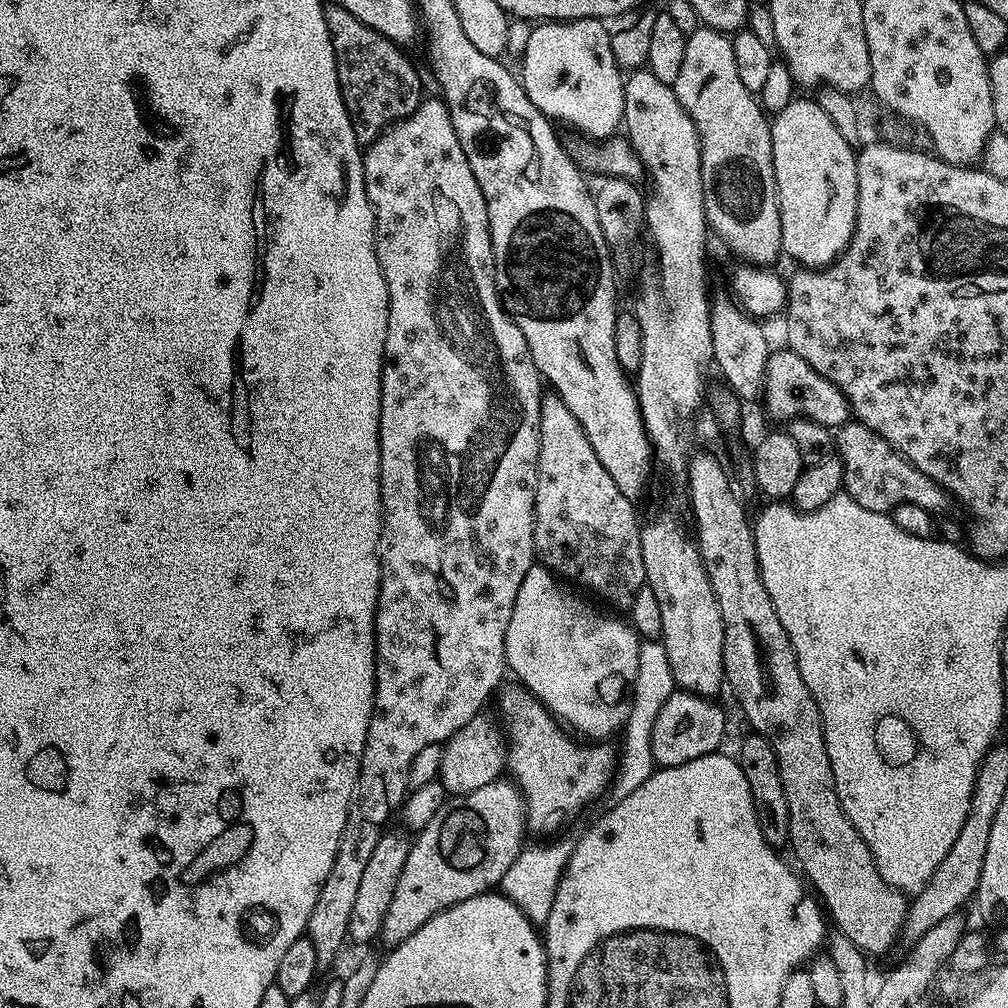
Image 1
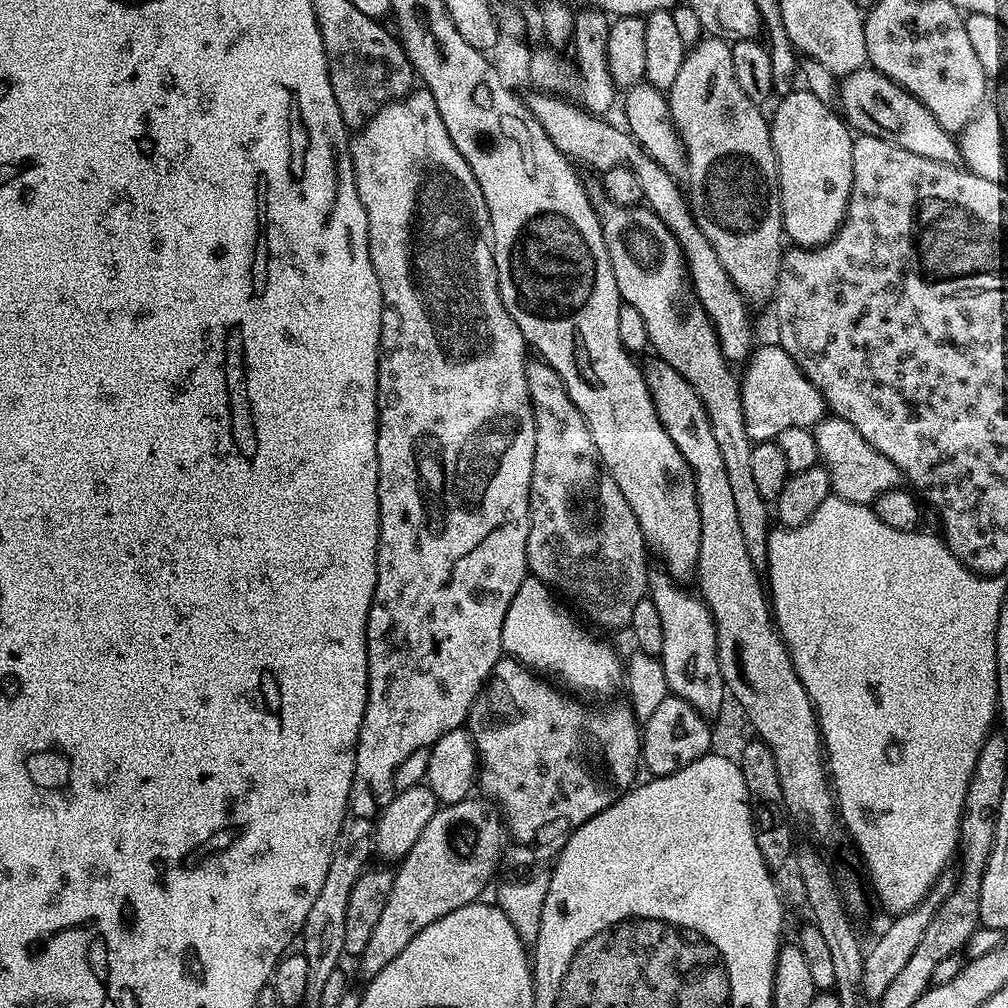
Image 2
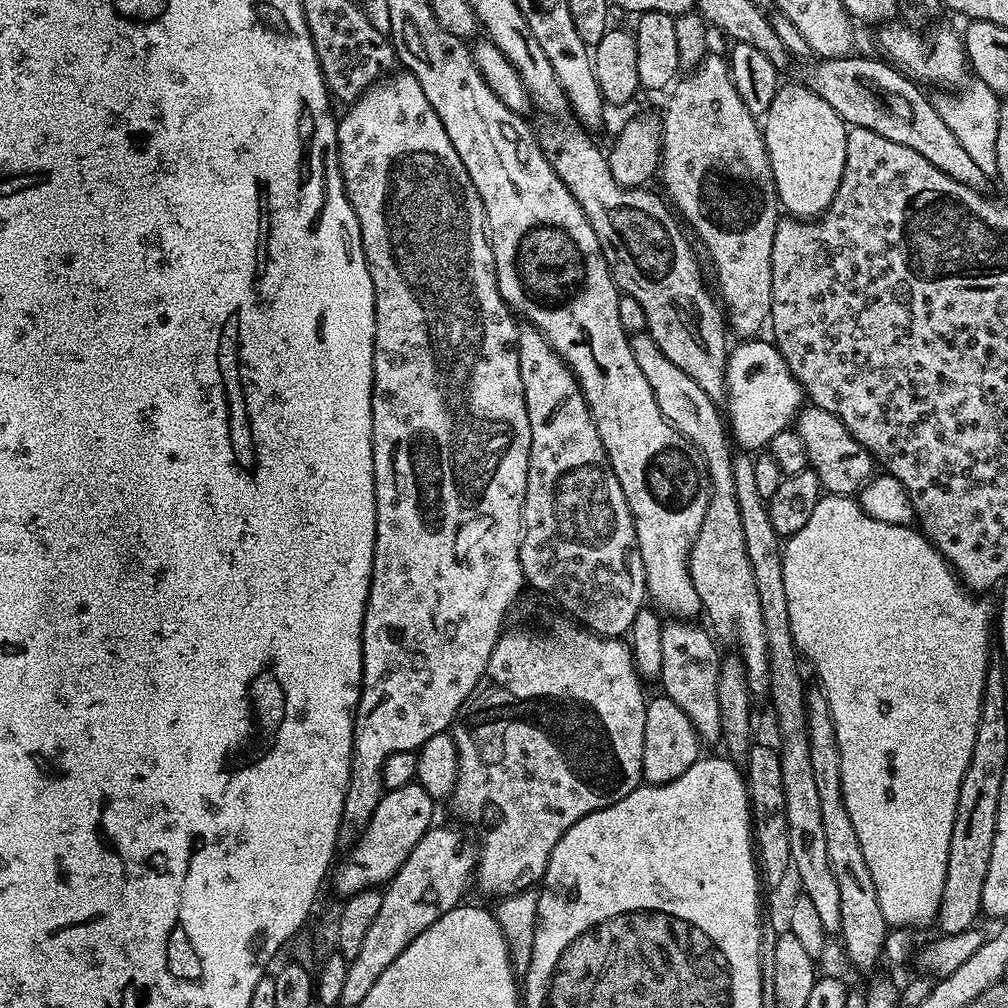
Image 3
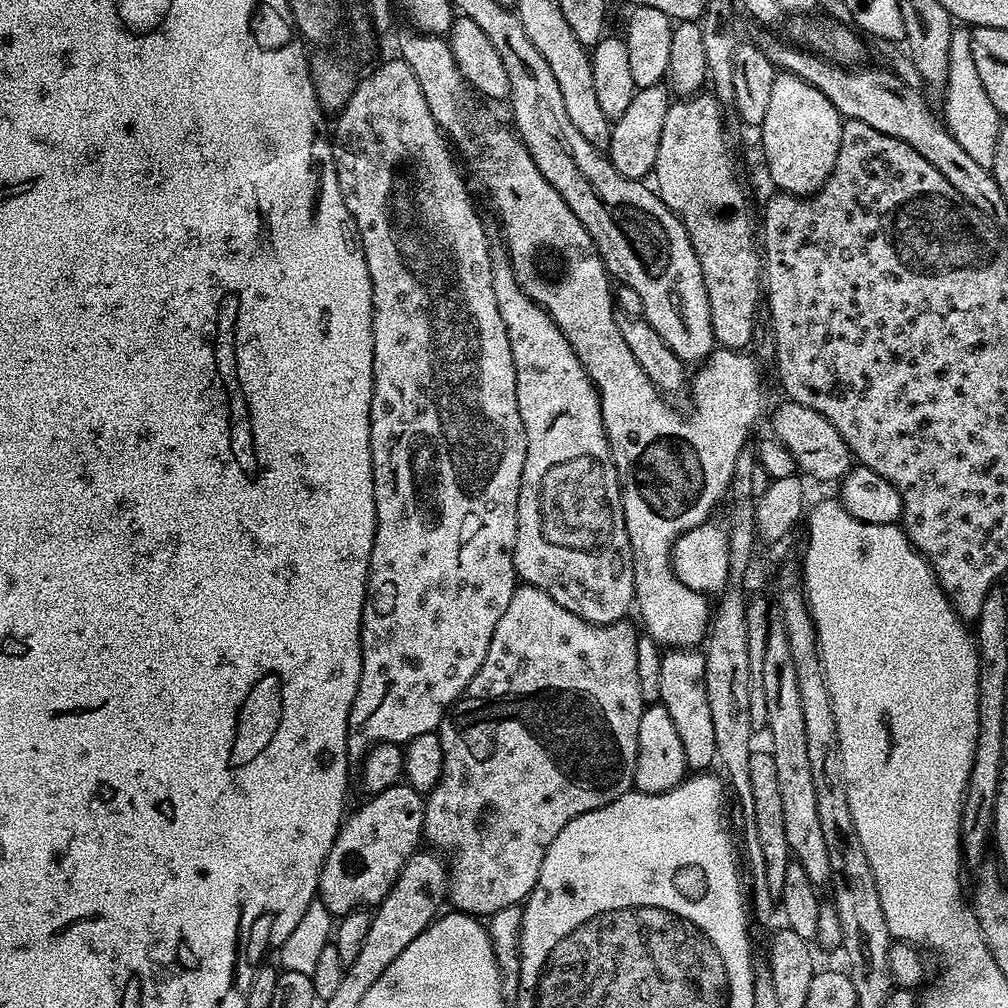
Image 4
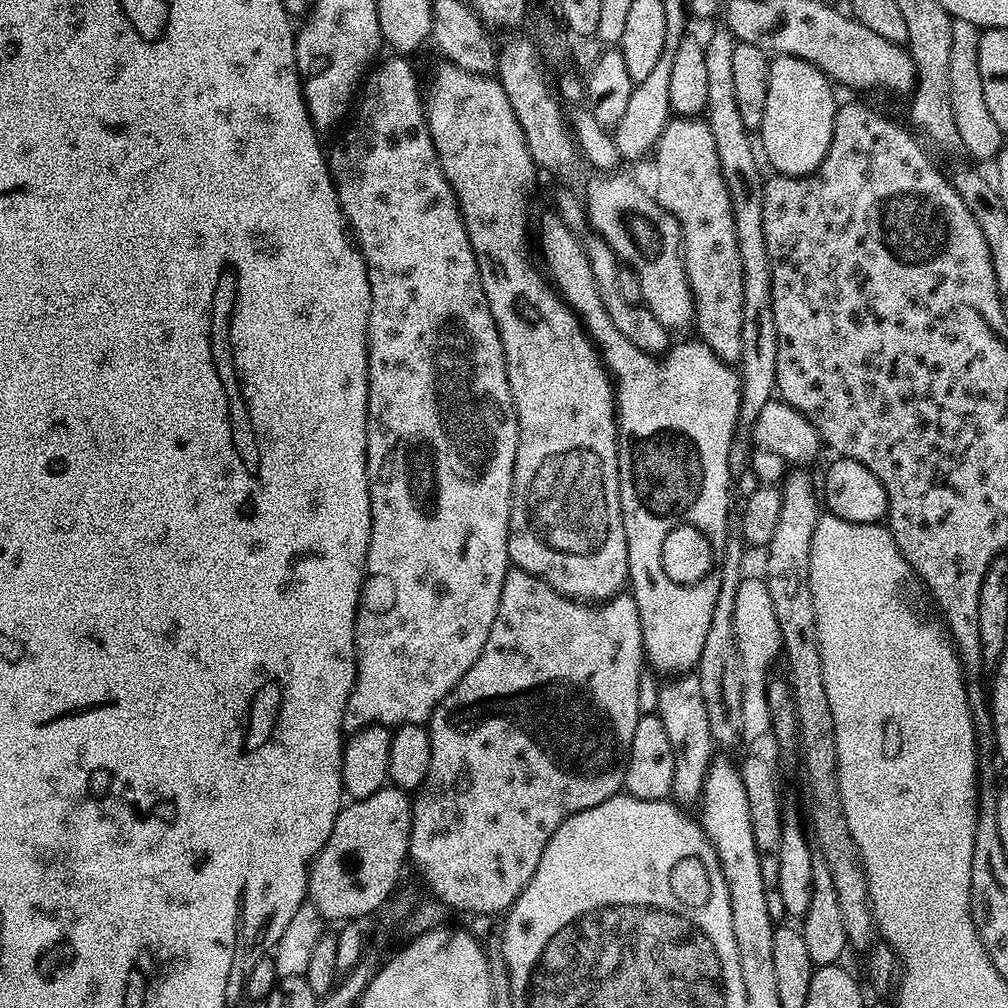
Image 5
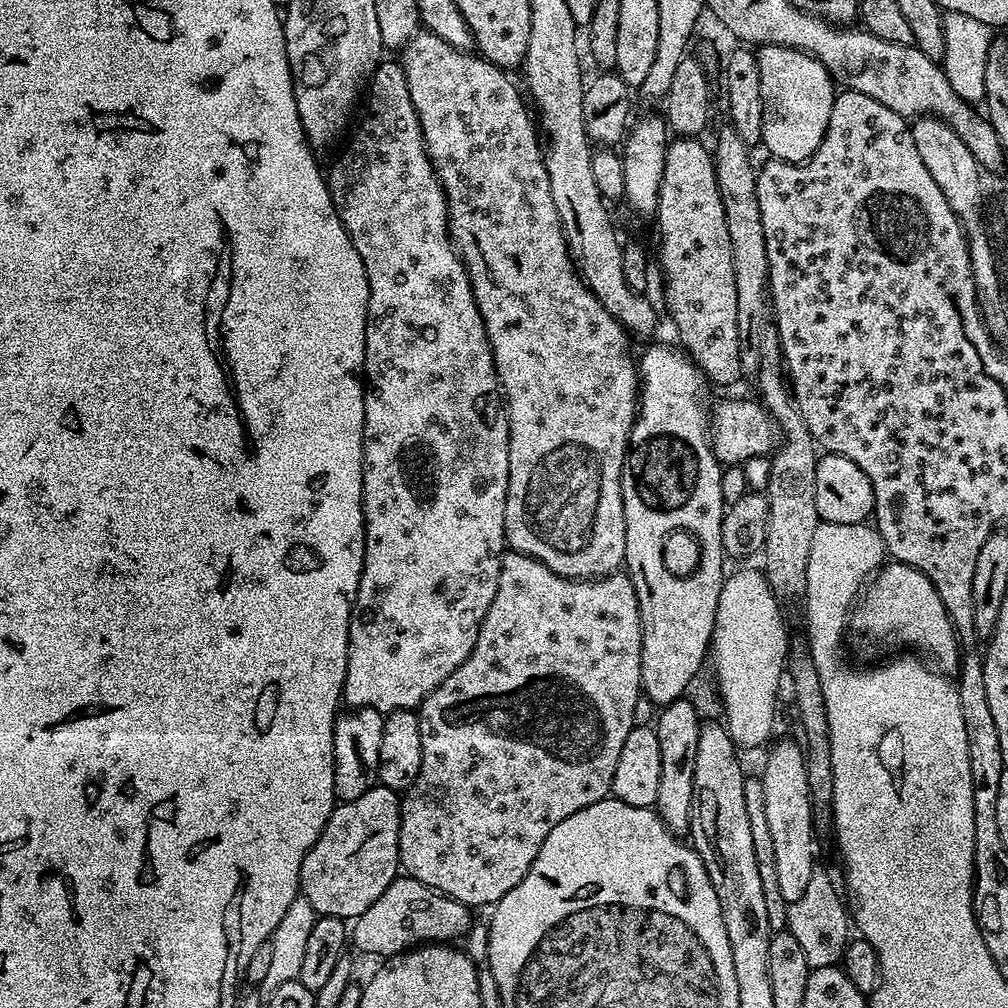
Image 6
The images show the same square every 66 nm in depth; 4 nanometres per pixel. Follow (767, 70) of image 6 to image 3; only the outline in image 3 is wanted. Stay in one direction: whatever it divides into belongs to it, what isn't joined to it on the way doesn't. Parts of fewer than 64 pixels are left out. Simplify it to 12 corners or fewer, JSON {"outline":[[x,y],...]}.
{"outline":[[784,82],[762,117],[789,217],[819,218],[846,170],[834,106]]}

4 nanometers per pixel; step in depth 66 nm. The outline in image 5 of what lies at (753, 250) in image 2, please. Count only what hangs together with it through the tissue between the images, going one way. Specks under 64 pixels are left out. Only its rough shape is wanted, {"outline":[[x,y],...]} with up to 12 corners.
{"outline":[[669,119],[654,198],[680,224],[695,335],[742,354],[742,261],[708,122]]}

